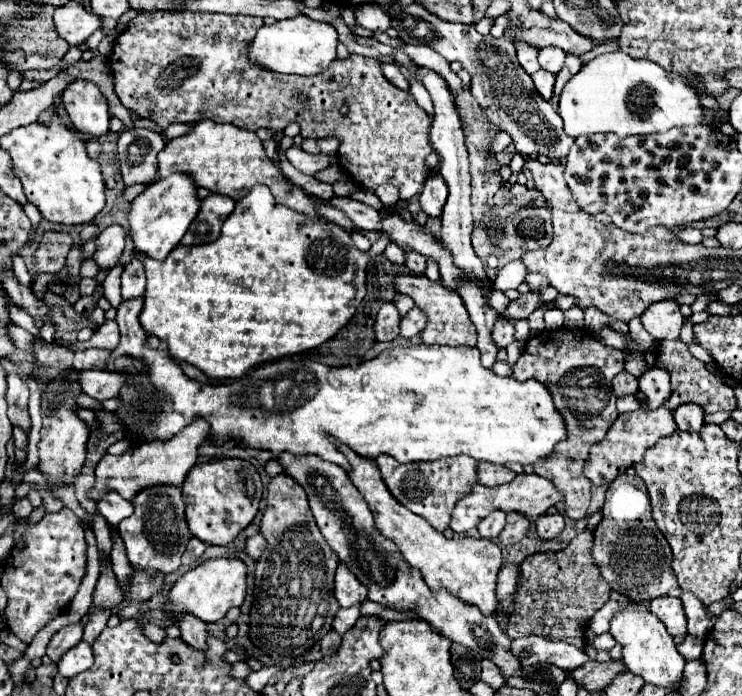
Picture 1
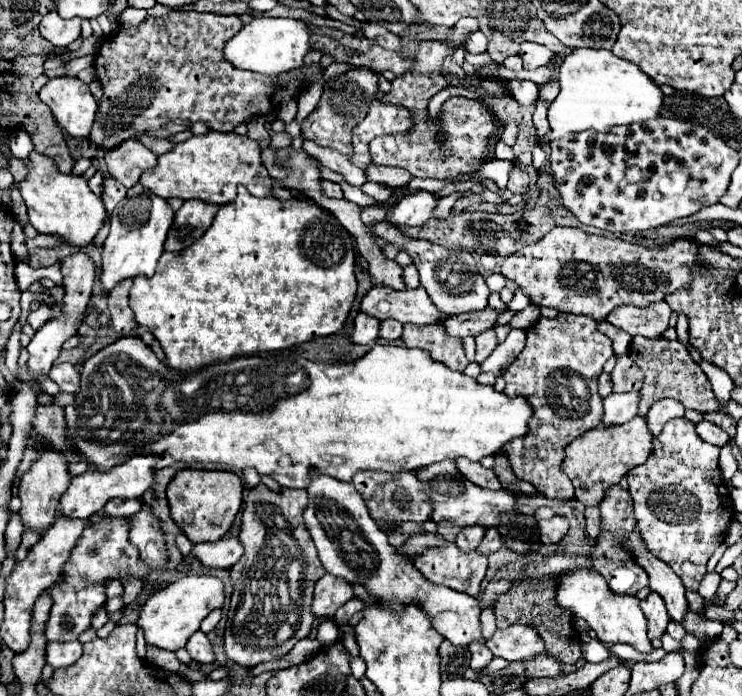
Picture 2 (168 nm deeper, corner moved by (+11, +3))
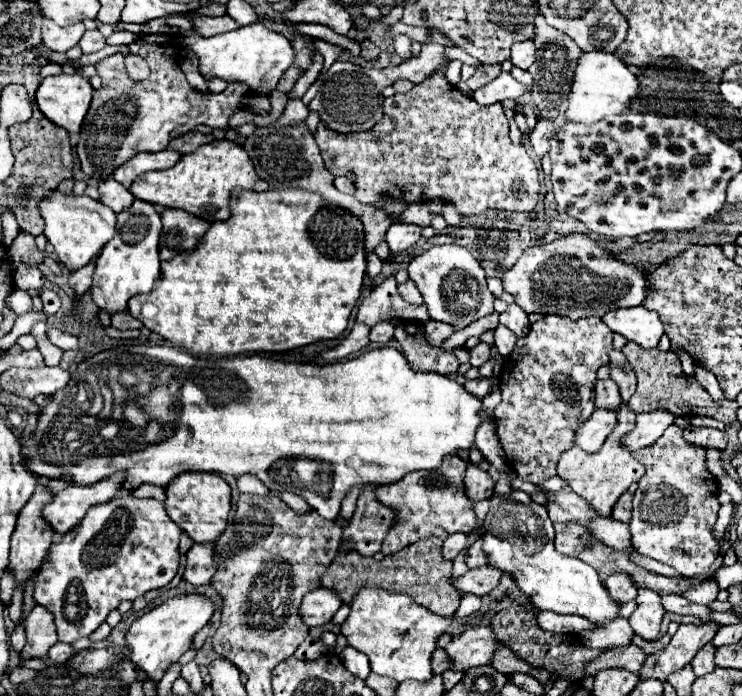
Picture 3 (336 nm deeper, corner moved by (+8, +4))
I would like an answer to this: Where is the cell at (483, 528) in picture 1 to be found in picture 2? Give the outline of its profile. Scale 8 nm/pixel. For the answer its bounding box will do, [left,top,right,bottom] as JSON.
[457,525,485,551]

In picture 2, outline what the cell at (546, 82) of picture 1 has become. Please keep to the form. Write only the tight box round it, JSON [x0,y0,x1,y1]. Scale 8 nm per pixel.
[509,79,539,105]

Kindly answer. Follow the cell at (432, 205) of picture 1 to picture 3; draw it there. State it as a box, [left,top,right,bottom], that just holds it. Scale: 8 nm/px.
[386,222,422,258]

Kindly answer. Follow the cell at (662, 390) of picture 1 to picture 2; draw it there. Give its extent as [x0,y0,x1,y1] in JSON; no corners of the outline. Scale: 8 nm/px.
[603,391,639,425]

